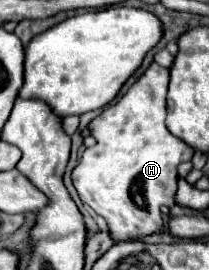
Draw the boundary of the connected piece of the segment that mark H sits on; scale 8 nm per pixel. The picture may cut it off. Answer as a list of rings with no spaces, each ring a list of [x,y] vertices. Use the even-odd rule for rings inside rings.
[[[153,62],[117,104],[91,122],[97,146],[87,148],[73,170],[79,198],[107,220],[115,244],[163,230],[161,206],[175,206],[177,164],[193,156],[193,150],[165,128],[167,86],[169,70]]]

